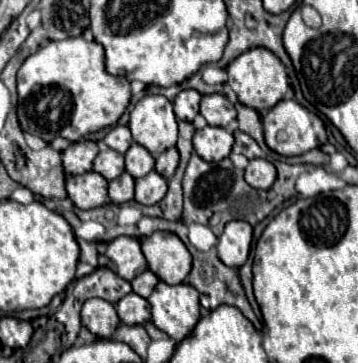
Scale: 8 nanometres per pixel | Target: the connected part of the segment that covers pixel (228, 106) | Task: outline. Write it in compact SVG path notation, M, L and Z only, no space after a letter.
M213 93L213 95L203 95L201 115L207 119L209 125L227 127L237 117L237 111L235 111L235 105L229 101L227 95Z

